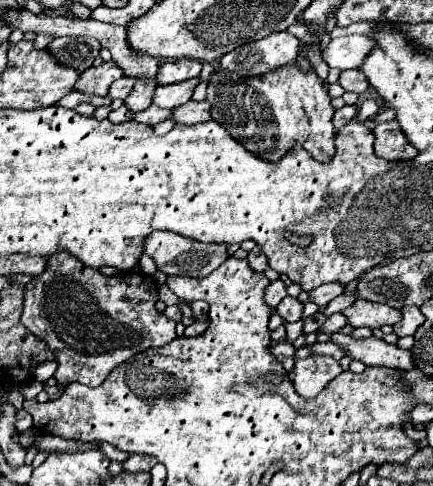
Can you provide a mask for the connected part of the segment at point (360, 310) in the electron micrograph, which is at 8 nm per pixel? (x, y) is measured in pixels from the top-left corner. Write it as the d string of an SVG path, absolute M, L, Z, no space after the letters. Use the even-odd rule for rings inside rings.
M356 300L350 308L344 308L342 314L346 316L348 324L352 328L360 328L360 326L368 326L368 328L382 328L384 324L396 324L402 314L400 310L386 306L386 304L374 304L368 300Z

